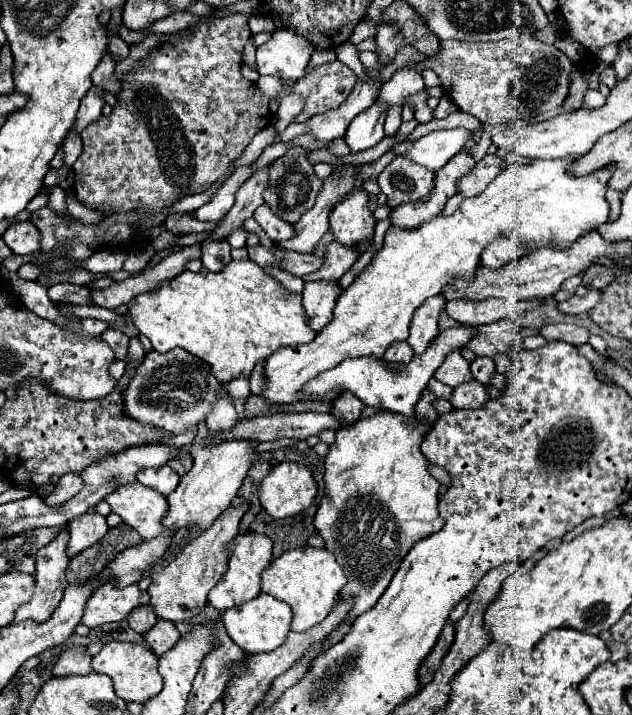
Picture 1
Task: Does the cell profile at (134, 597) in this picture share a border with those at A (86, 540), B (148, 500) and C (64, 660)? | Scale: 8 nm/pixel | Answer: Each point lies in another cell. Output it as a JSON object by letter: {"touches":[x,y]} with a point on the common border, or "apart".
{"A":"apart","B":"apart","C":"apart"}

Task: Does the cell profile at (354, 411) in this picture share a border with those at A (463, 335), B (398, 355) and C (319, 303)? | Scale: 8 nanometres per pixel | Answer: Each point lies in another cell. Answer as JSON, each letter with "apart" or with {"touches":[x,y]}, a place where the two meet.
{"A":{"touches":[351,395]},"B":"apart","C":"apart"}

